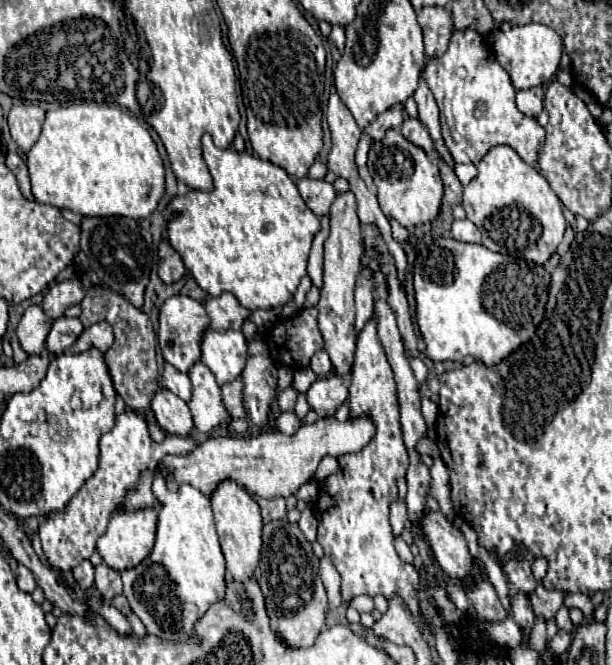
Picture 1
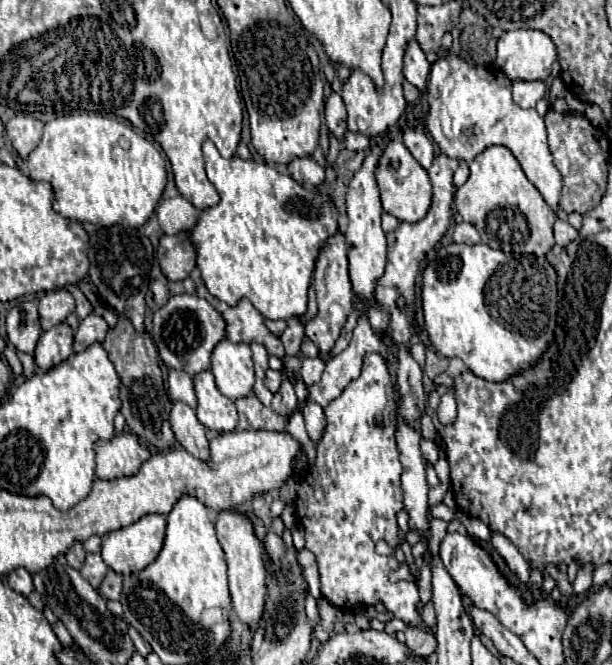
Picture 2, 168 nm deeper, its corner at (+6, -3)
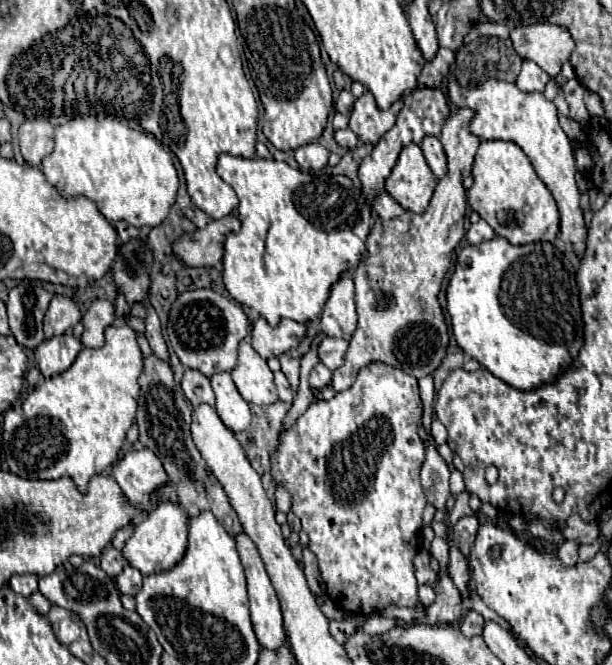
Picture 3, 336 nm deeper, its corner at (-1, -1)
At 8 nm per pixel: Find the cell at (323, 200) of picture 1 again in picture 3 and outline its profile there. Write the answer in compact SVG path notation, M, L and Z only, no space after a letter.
M311 142L295 150L295 160L299 162L301 170L307 172L321 170L323 166L327 166L327 158L329 158L329 150L325 150L319 142Z

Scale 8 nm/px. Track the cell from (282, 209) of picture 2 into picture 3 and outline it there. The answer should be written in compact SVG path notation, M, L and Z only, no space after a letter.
M221 154L217 162L217 174L233 186L239 196L241 230L229 234L225 240L223 258L223 282L229 294L243 306L257 310L271 326L277 326L281 318L295 322L319 320L323 306L329 298L331 286L347 272L353 270L367 254L365 242L371 230L371 206L363 190L353 184L351 178L309 174L291 168L285 162L265 158L235 158Z

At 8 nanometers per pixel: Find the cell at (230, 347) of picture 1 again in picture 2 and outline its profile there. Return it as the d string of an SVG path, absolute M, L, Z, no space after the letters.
M228 338L220 340L210 356L210 370L226 398L238 400L252 394L254 366L248 344L234 344Z

